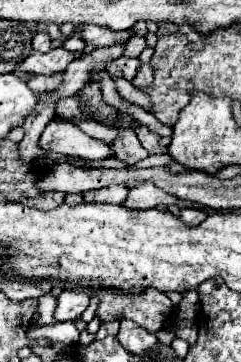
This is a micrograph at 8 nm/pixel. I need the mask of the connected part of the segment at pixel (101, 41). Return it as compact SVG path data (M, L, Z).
M84 25L84 29L78 31L78 35L86 41L86 45L90 49L110 47L110 45L126 41L130 37L126 31L112 31L108 27L98 27L98 25Z

